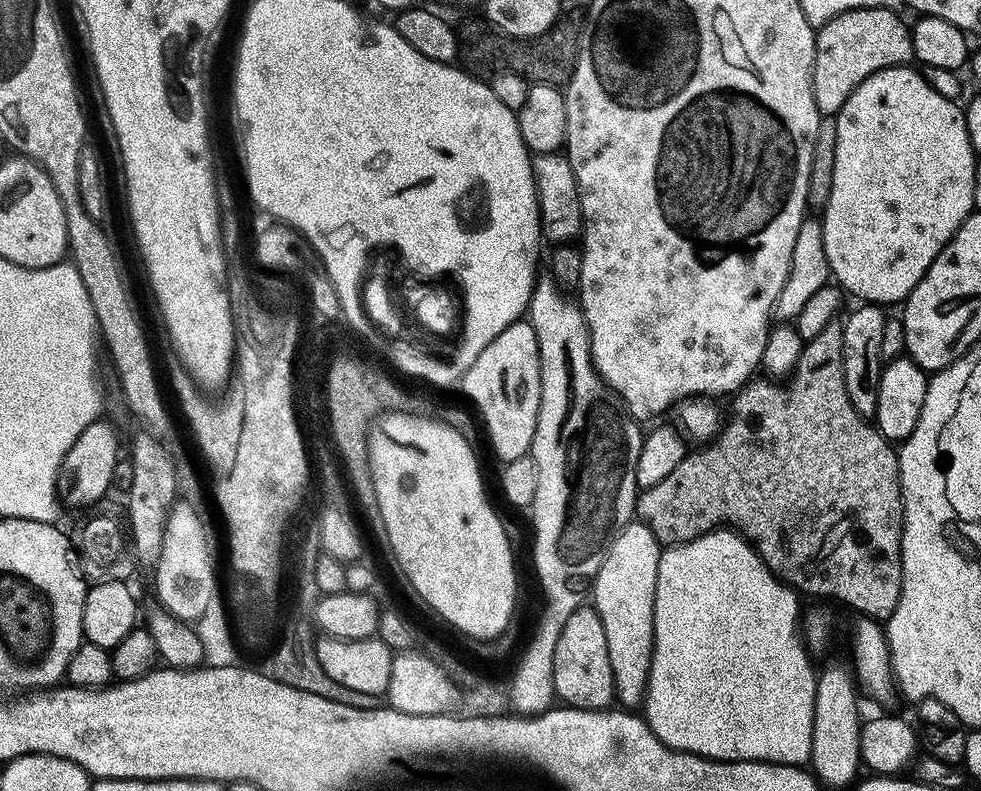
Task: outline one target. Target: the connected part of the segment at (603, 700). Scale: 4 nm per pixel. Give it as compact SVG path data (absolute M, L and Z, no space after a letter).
M581 606L574 610L558 635L557 645L554 646L553 686L555 695L570 708L595 708L608 710L616 700L616 682L614 670L610 664L610 650L606 646L606 630L602 630L602 618L596 613L595 607Z

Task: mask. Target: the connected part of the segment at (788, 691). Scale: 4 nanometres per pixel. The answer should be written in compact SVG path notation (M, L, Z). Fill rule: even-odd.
M717 530L708 532L705 536L699 536L685 544L668 546L661 551L658 562L658 578L656 579L656 597L654 598L654 642L652 643L652 665L648 675L648 689L644 692L642 701L642 715L647 720L650 730L662 743L679 752L689 752L695 756L705 756L708 760L764 760L767 764L794 764L804 766L812 759L812 735L814 734L814 698L816 697L817 665L812 665L808 657L809 649L806 647L805 637L802 635L802 612L800 616L800 600L796 589L788 587L783 580L778 580L764 565L764 559L760 557L756 549L735 530Z

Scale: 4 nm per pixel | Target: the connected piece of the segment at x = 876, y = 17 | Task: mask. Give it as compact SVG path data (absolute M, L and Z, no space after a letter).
M855 8L819 25L816 53L810 56L810 75L814 102L821 117L835 117L846 98L875 72L907 65L913 59L909 25L904 25L899 14L890 8Z

